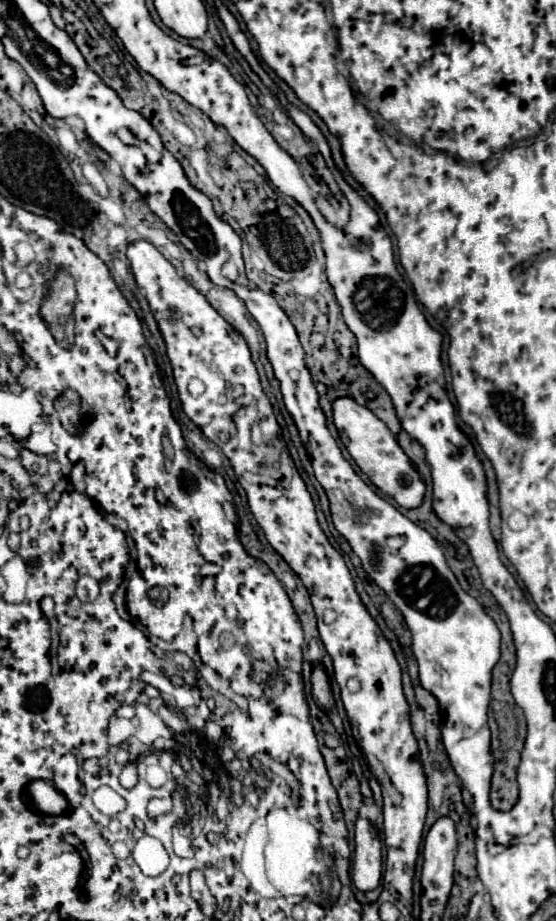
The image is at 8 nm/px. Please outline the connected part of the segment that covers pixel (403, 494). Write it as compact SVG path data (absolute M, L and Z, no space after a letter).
M338 398L332 404L334 410L334 424L340 432L340 440L348 448L354 462L360 466L360 470L380 488L384 494L394 498L402 508L418 508L426 494L426 484L420 480L416 468L412 466L410 458L404 454L404 450L398 446L396 436L388 430L388 426L374 416L372 410L366 406L360 406L352 398Z

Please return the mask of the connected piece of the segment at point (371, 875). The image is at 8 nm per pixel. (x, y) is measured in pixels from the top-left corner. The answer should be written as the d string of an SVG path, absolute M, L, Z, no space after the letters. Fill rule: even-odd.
M358 818L356 822L356 848L351 864L351 879L362 892L374 890L382 878L382 842L374 826Z

